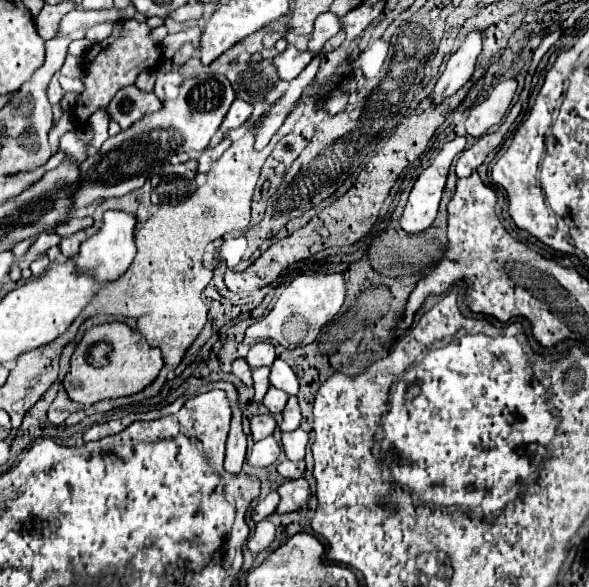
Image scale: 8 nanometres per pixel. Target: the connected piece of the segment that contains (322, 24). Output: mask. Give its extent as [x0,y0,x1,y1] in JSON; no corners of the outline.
[308,13,340,57]

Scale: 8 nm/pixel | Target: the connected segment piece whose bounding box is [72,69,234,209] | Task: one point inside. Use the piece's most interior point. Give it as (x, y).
(192, 109)

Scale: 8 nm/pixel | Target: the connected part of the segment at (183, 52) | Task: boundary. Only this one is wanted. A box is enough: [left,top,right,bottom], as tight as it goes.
[172,43,194,65]

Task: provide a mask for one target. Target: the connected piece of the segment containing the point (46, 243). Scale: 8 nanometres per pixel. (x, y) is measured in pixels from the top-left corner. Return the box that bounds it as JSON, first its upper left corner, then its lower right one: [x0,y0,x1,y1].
[19,233,61,268]

